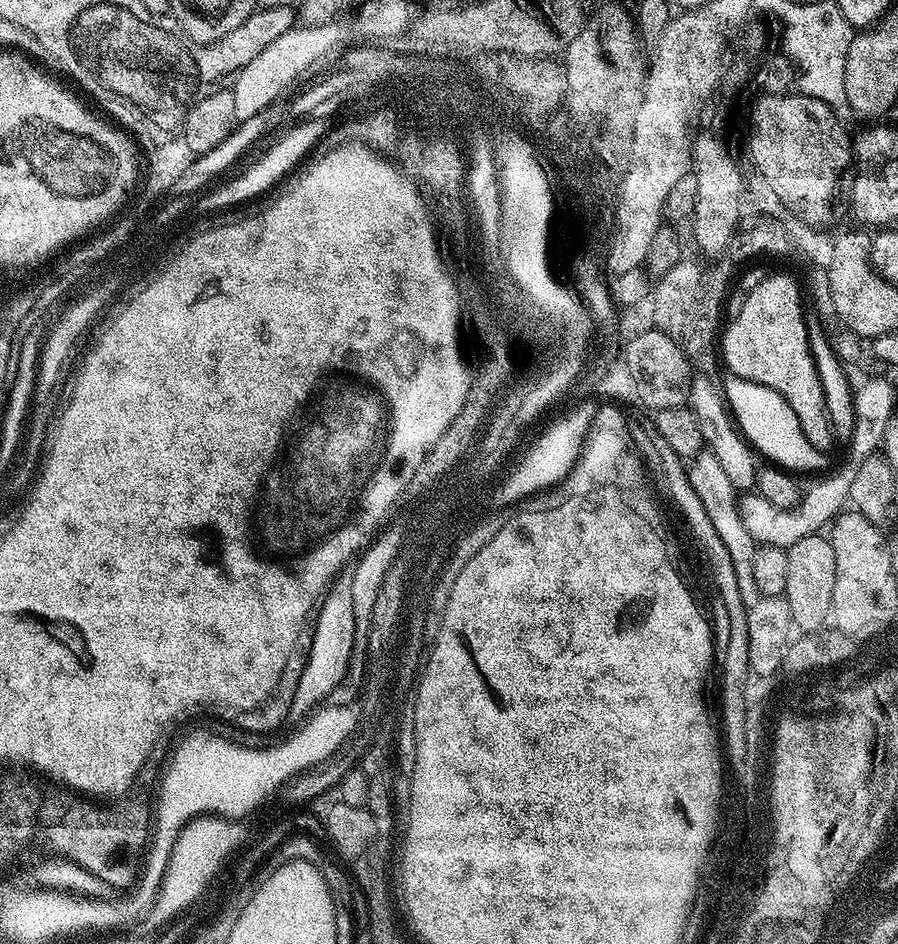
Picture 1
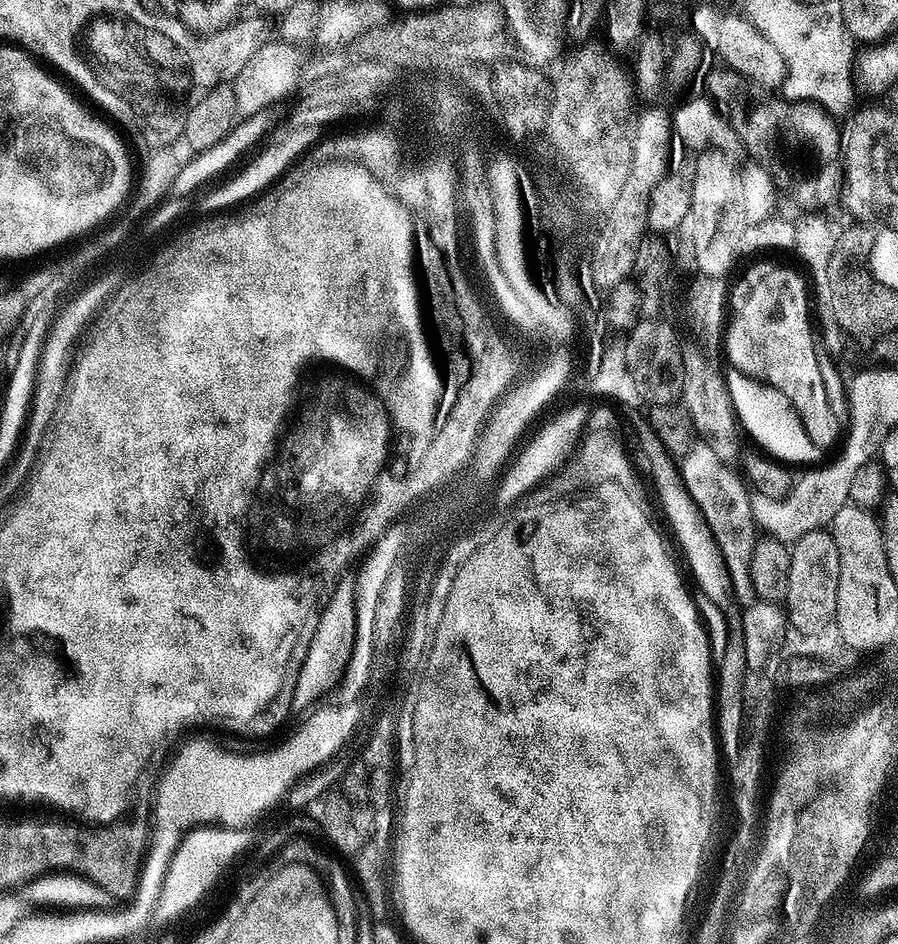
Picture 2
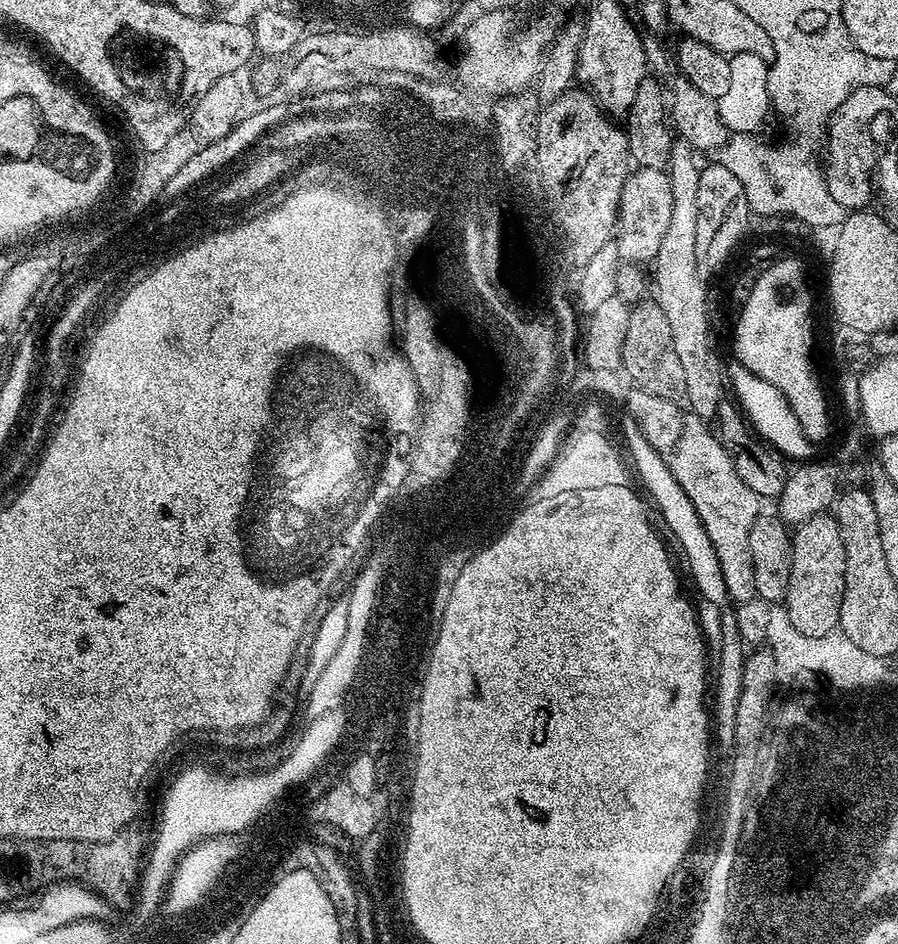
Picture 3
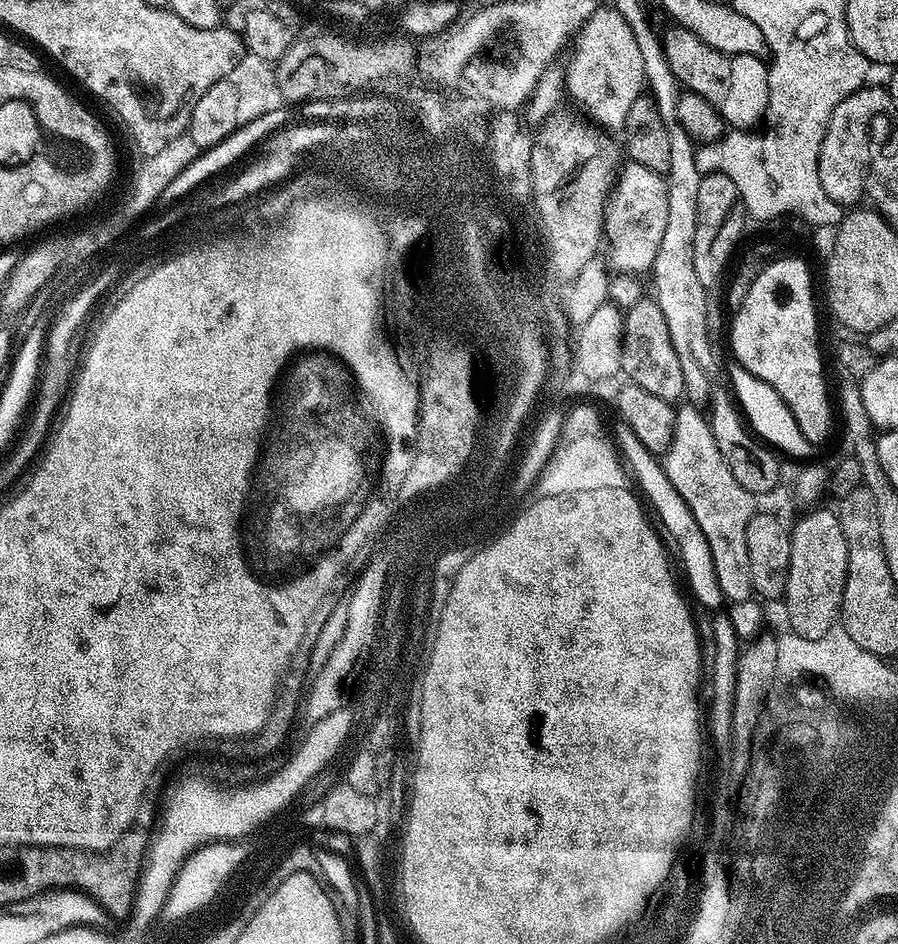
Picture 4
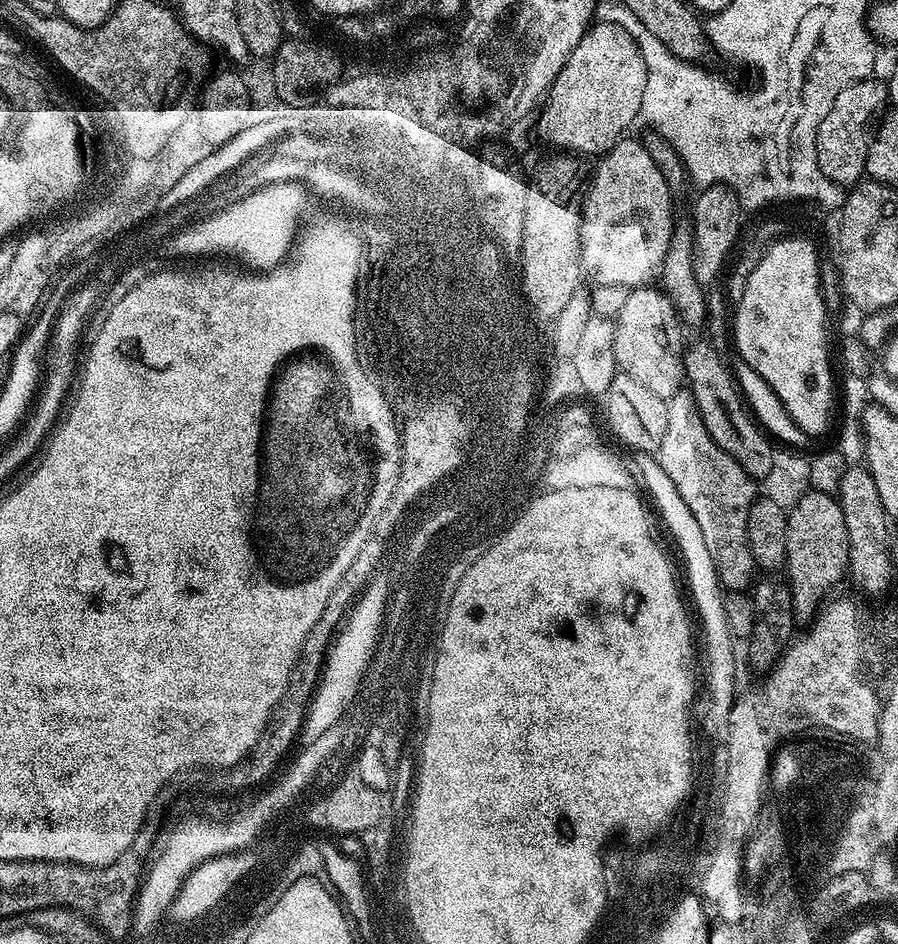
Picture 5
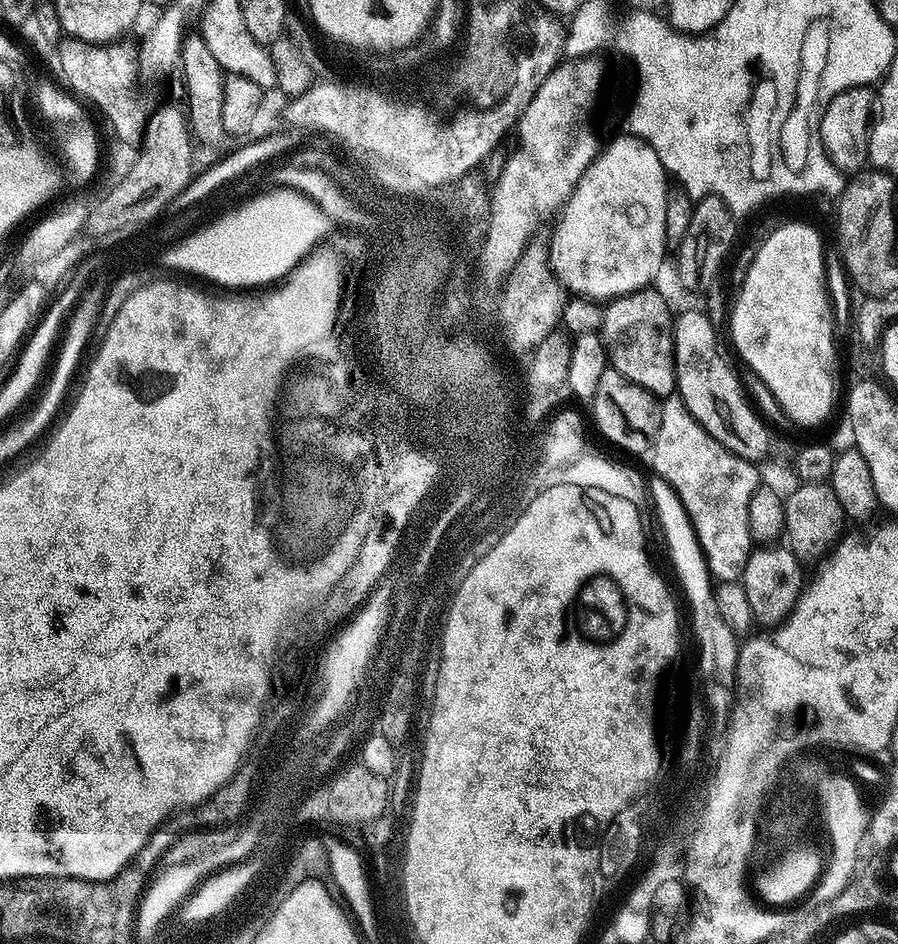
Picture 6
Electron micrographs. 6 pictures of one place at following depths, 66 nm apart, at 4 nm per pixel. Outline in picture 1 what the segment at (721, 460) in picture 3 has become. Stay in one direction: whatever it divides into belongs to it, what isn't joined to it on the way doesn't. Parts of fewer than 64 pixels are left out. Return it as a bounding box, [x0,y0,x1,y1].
[687,450,761,608]

